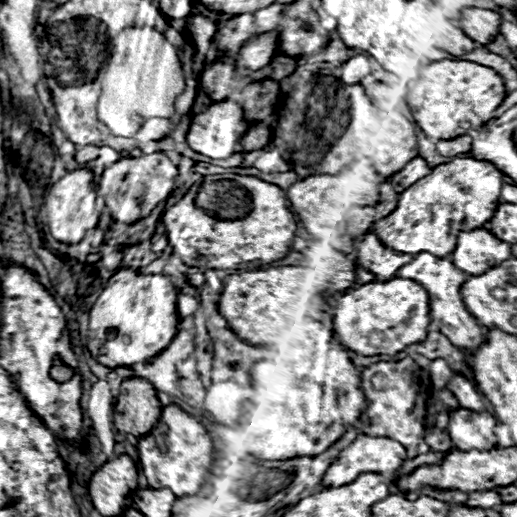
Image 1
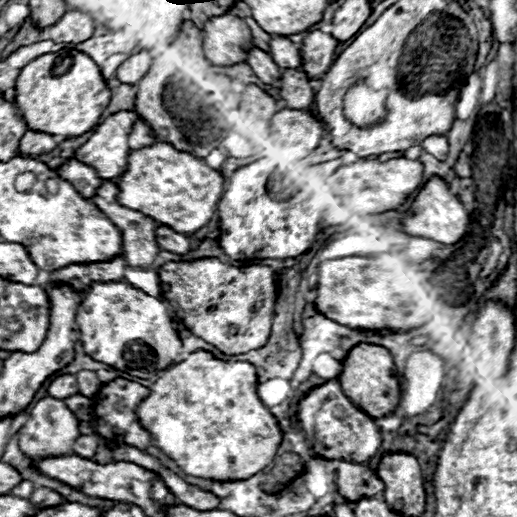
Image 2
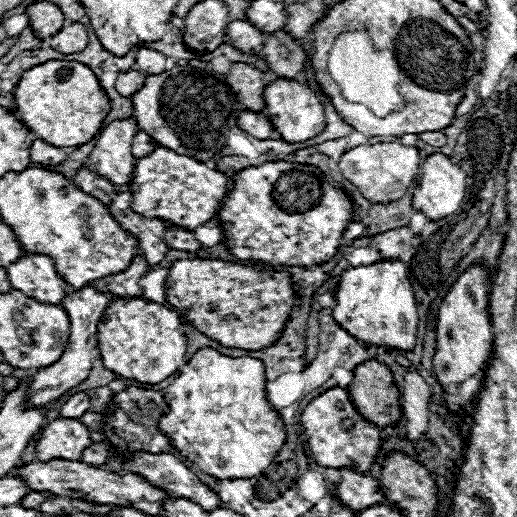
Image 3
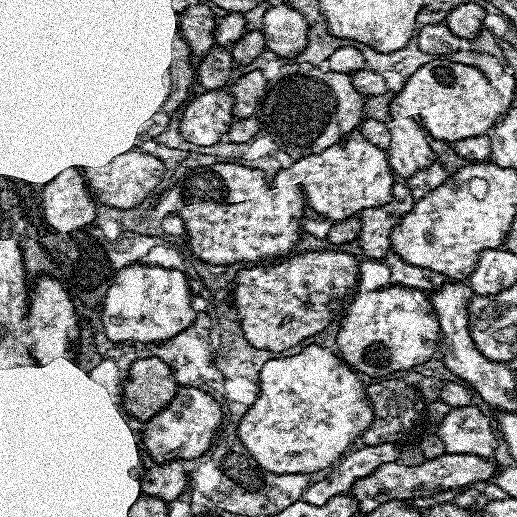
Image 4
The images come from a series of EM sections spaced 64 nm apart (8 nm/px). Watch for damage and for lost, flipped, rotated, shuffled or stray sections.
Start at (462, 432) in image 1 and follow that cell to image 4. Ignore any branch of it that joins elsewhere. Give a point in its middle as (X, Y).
(467, 430)

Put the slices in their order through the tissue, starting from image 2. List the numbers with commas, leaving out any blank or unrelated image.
2, 4, 3, 1

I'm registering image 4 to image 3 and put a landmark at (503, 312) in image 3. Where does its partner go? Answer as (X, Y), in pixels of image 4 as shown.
(11, 304)

